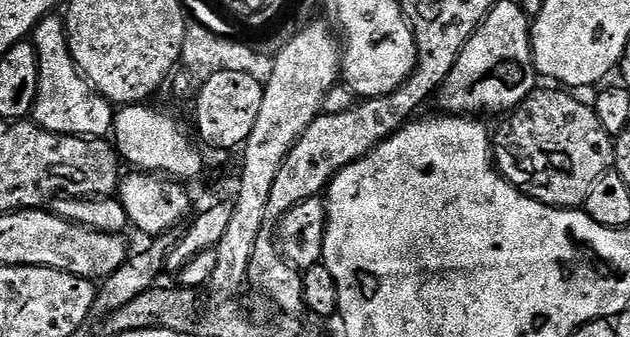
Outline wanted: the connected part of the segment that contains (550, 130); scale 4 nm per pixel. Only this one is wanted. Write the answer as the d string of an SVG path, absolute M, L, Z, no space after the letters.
M541 87L530 93L529 98L521 105L518 105L516 109L512 110L512 112L502 120L506 121L503 122L498 129L495 129L491 137L493 142L493 163L497 166L498 173L500 173L505 180L510 181L512 185L516 185L521 192L526 193L531 199L535 199L544 205L554 205L557 209L577 209L578 207L584 206L587 195L591 195L595 183L599 183L599 179L603 174L612 170L613 137L603 129L603 124L599 123L597 113L593 110L593 107L583 107L583 103L578 103L573 97L572 92L562 91L557 87L549 88L553 89L544 89L544 87Z

